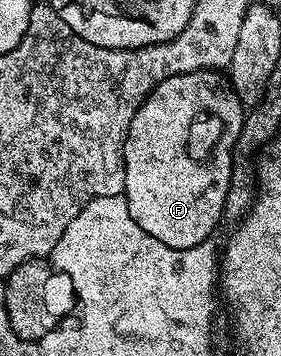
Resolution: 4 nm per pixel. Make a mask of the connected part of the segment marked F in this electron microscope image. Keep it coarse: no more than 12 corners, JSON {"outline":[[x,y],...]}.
{"outline":[[214,70],[134,112],[123,195],[175,250],[221,225],[245,106]]}

